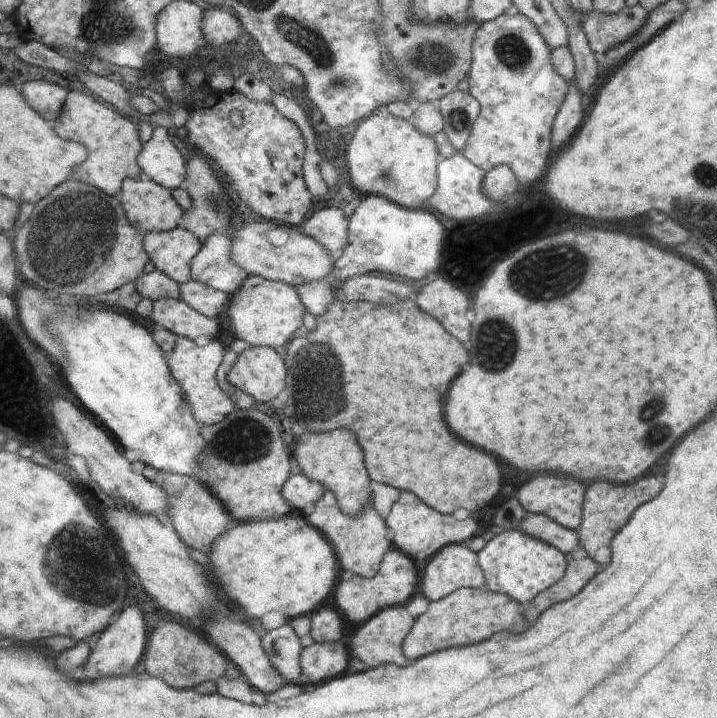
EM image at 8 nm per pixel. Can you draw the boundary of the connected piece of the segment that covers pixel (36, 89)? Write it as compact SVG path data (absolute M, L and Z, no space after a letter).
M35 80L27 82L21 91L28 96L28 102L34 104L40 114L54 120L63 112L69 90L52 81Z

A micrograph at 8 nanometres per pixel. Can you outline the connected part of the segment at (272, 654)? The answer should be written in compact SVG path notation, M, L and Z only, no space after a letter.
M290 623L268 631L261 638L262 648L270 664L278 670L288 684L296 684L302 676L302 644Z

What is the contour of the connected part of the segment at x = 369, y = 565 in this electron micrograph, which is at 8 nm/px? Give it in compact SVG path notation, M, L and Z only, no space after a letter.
M328 490L322 495L322 498L316 502L314 510L306 516L311 523L328 536L328 540L335 544L336 552L340 555L340 568L344 568L346 576L358 574L364 578L372 578L379 572L383 559L391 550L392 542L386 538L387 524L384 519L376 512L373 504L368 504L364 512L356 517L348 516L347 513L339 507L338 497L335 493Z

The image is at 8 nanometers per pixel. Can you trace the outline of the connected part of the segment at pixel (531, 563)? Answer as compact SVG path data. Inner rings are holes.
M512 529L489 535L486 546L478 553L478 562L487 574L486 590L506 594L523 606L563 578L569 567L569 557L543 540L528 536L522 530Z

